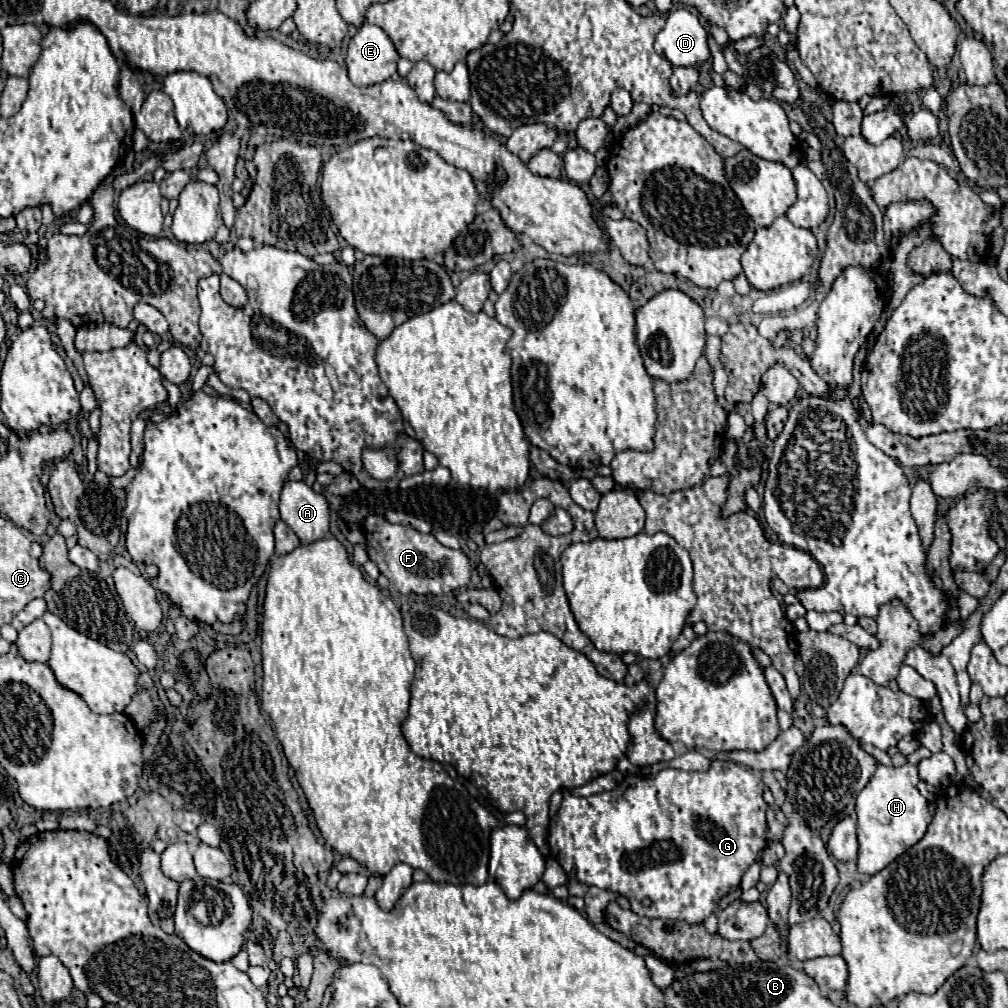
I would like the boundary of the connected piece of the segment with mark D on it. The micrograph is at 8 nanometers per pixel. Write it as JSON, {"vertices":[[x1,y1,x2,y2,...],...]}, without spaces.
{"vertices":[[672,8,664,28,658,32,654,48,672,66,700,66,708,56,708,32,698,16,688,8]]}

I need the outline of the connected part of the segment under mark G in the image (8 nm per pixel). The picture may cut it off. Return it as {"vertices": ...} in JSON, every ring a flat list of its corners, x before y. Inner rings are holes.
{"vertices":[[714,760,714,764,710,766,708,772,686,772,686,770,678,770,678,768,664,768,660,770,656,776,626,776,614,790,610,792,600,792,600,794,592,794,592,796,574,796,568,788,562,788,562,802,560,808,554,816,554,824,550,824,550,832,548,832,548,844,550,844,550,854,552,858,566,870,568,878,574,878,578,882,584,882,588,886,598,886,602,890,608,892,618,892,622,896,626,896,632,904,632,910,638,916,650,916,650,918,668,918,668,920,690,920,690,924,696,924,698,920,704,920,708,914,714,912,714,908,718,906,720,898,726,896,728,892,736,890,740,884,742,874,748,870,750,864,758,862,764,848,768,846,766,840,766,808,768,804,762,798,764,794,764,782,754,776,748,768,734,764,732,760],[642,898,648,898,652,904,650,906,642,906]]}

